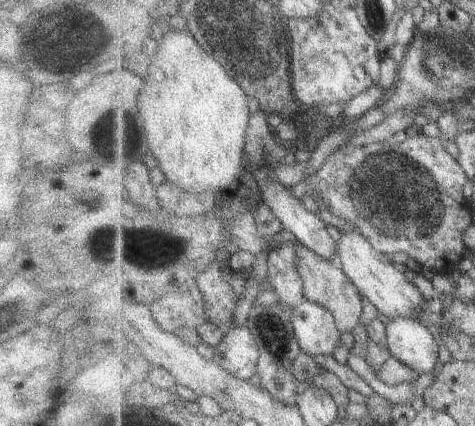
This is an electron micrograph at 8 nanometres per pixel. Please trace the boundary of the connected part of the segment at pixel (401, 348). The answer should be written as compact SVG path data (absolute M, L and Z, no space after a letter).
M390 319L385 342L394 357L420 375L430 372L438 364L438 342L418 319Z

